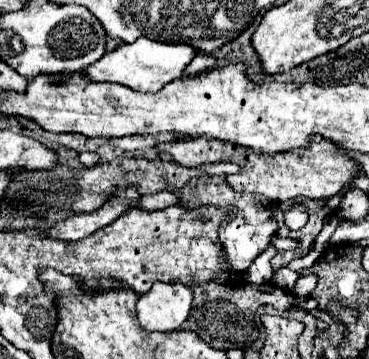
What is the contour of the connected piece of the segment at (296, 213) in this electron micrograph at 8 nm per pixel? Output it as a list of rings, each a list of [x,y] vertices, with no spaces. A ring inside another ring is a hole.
[[[293,203],[293,205],[285,211],[285,215],[283,215],[287,229],[291,229],[291,231],[301,229],[301,227],[305,225],[305,221],[307,221],[307,215],[305,215],[305,213],[307,213],[305,205],[301,205],[301,203]]]

